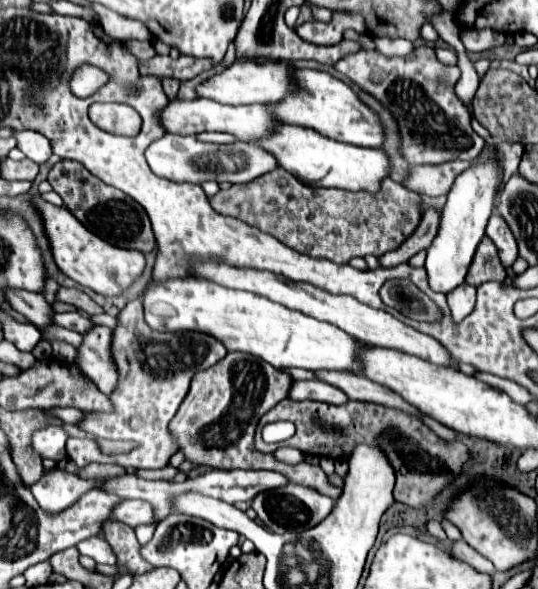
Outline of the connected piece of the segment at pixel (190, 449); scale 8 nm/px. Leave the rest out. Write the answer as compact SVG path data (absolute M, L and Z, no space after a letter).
M228 353L214 367L198 371L192 377L190 391L172 419L170 431L176 435L180 451L186 453L188 461L214 469L272 469L294 483L302 483L328 495L330 499L338 499L340 489L328 481L319 465L311 465L308 461L288 465L280 463L274 455L264 455L254 449L254 431L260 417L266 415L278 401L288 397L290 385L292 379L266 361L248 353Z

